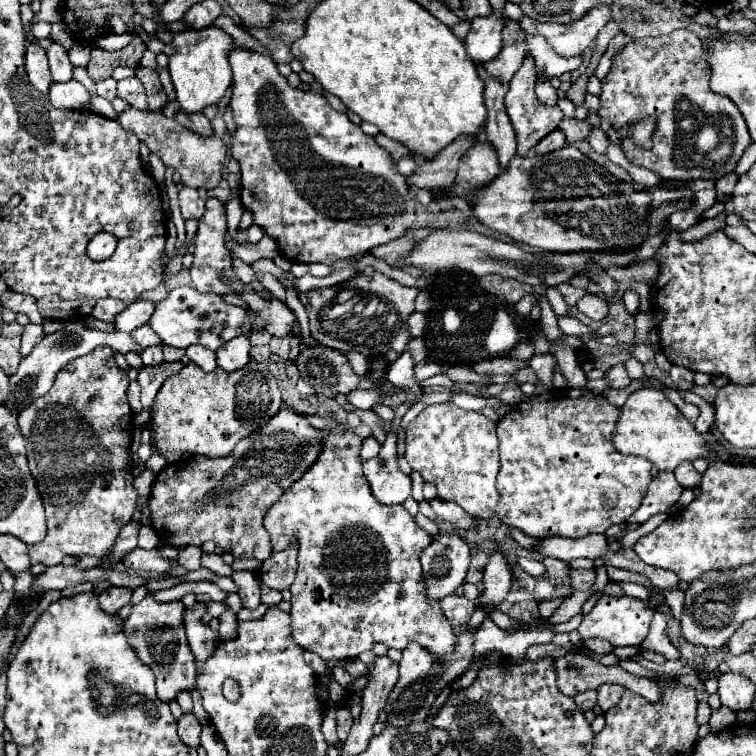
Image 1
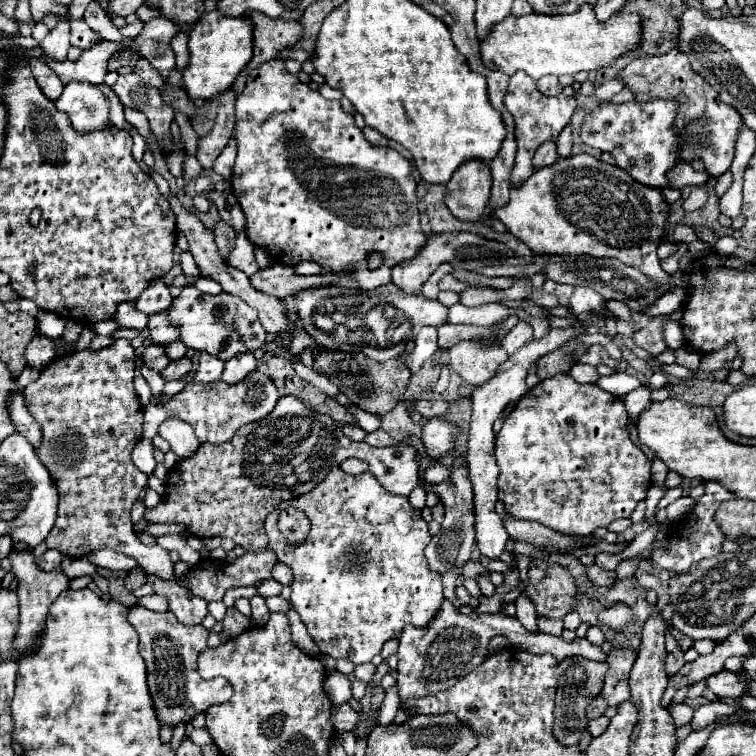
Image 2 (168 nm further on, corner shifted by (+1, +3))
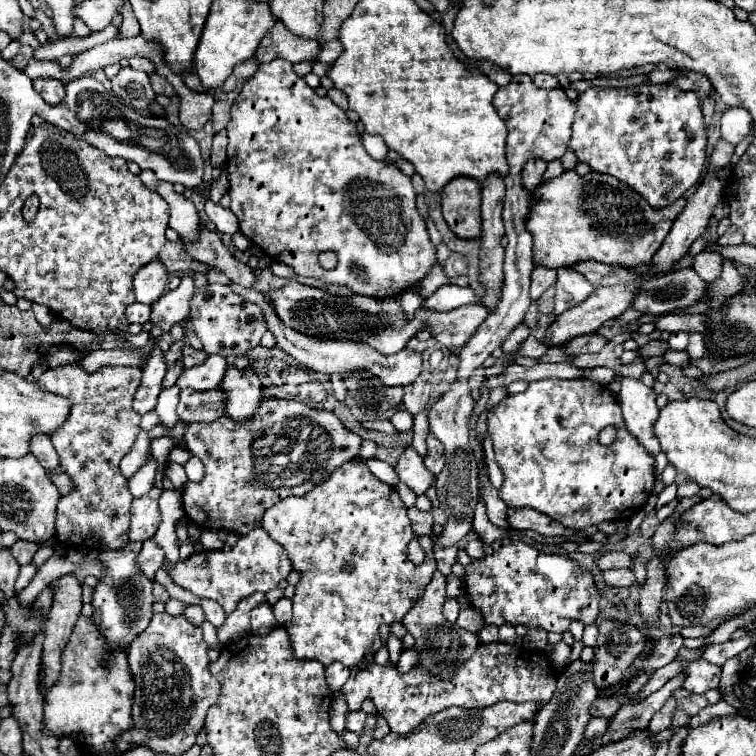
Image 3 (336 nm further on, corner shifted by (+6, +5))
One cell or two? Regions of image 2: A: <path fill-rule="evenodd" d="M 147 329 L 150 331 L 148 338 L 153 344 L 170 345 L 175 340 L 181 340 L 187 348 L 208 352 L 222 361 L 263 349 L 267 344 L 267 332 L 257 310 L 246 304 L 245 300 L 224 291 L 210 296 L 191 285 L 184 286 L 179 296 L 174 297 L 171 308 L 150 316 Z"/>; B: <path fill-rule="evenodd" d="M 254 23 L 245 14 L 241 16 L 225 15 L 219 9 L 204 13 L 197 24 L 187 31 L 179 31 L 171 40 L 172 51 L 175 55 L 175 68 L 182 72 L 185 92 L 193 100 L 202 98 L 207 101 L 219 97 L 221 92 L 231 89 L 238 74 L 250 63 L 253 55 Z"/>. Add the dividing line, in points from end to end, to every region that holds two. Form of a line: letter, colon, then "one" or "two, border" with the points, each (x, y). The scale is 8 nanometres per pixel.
A: two, border (167, 310), (168, 318), (178, 329), (179, 339)
B: two, border (188, 32), (188, 63), (182, 71)

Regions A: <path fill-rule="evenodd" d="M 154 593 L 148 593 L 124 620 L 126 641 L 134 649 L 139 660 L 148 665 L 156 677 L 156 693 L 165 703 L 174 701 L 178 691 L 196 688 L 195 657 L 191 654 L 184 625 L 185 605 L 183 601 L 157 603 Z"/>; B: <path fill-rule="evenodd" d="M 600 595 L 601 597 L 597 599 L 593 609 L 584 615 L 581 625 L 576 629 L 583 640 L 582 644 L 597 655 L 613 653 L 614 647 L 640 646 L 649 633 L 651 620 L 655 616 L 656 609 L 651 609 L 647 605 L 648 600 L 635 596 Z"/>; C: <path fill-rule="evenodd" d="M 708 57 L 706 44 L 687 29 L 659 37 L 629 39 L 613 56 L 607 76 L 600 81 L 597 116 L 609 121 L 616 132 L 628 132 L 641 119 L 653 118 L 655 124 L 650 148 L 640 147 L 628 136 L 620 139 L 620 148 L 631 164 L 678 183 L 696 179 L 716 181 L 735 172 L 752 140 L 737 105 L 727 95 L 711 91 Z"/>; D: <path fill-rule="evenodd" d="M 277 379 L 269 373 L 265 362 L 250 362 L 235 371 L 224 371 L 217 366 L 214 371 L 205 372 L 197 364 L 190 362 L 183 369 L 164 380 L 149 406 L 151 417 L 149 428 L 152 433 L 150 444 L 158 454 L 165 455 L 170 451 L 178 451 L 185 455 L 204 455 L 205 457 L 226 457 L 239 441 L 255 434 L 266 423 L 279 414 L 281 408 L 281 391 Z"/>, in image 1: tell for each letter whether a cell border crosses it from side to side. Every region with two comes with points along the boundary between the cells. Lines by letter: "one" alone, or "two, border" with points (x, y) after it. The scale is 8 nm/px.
A: one
B: two, border (583, 640), (592, 637), (604, 638), (613, 648)
C: one
D: one

